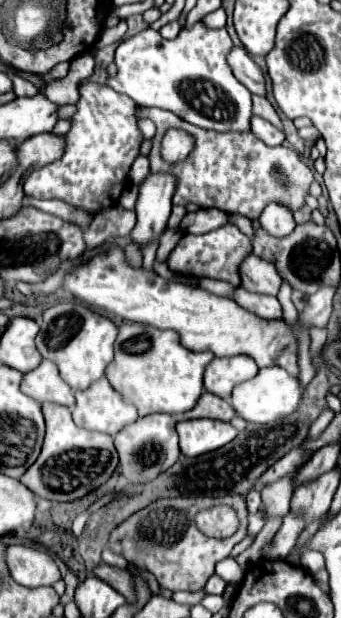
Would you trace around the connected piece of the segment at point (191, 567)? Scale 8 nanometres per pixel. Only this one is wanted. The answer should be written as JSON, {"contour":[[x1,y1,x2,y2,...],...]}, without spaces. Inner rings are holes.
{"contour":[[240,495,224,497,224,501,214,501,214,503,226,503,236,509,240,525,232,537,226,537,226,539,206,537,196,527,196,513,204,509,202,499,192,501,190,497,176,497,176,499,158,499,146,509,140,509,138,513,122,521,110,533,108,549,122,555,128,563,154,573,160,587,166,587,170,591,178,591,178,589,198,591,204,587,208,577,214,573,214,565,222,561,224,557,228,557,232,547,246,537,246,527,248,527,246,501]]}

